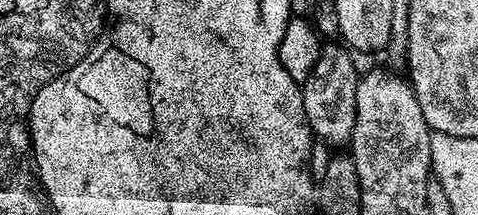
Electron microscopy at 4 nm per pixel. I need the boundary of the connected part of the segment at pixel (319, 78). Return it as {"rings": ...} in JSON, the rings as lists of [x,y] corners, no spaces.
{"rings":[[[330,43],[323,48],[316,67],[312,67],[312,75],[308,75],[308,79],[301,82],[300,85],[304,99],[304,115],[306,122],[310,124],[310,131],[319,142],[330,147],[345,146],[356,127],[356,87],[360,76],[360,69],[354,66],[353,59],[355,60],[355,58],[341,44],[338,44],[339,46],[334,44],[338,43]]]}

